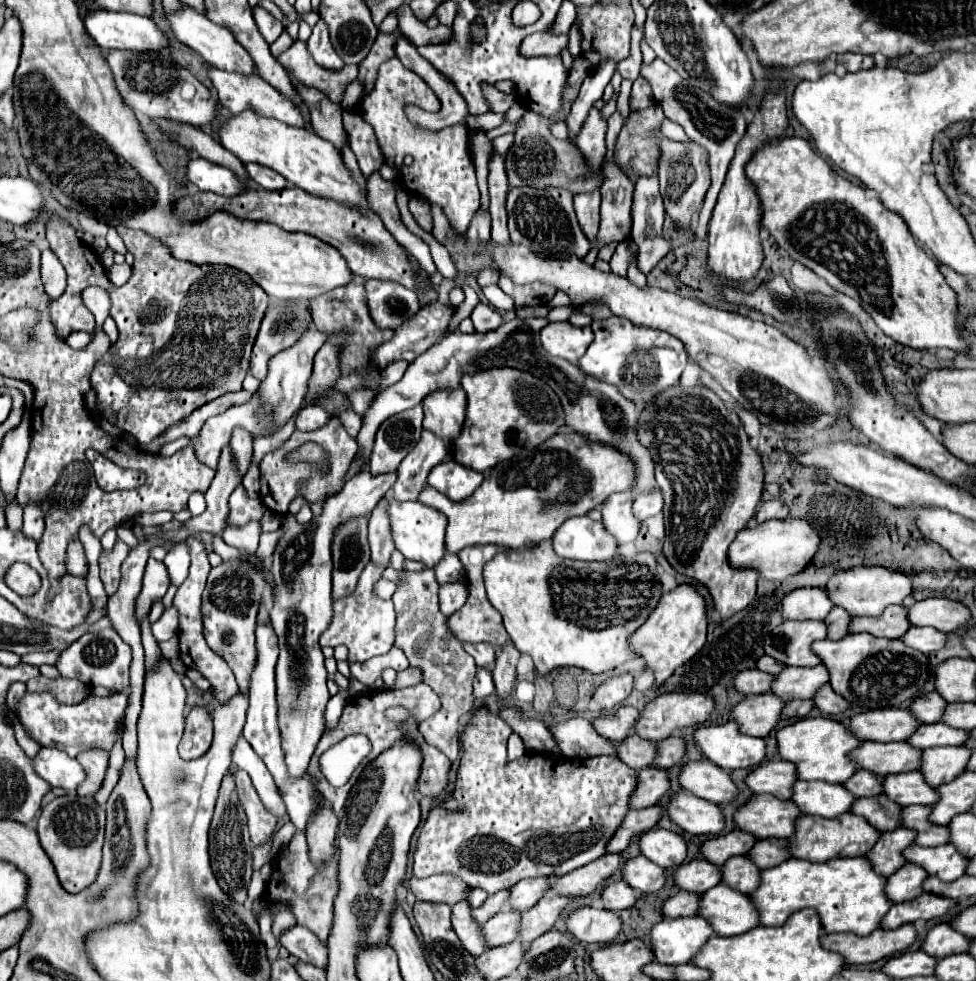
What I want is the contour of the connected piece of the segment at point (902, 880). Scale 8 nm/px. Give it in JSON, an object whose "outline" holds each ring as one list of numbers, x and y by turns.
{"outline":[[904,865,902,871,894,873,888,877,886,883,886,895,890,897,892,903,902,903,902,901,912,901,914,897,922,895,924,881,928,879,928,871,922,869,920,865]]}

